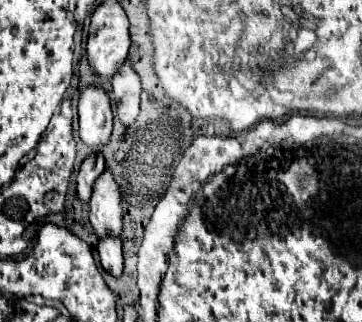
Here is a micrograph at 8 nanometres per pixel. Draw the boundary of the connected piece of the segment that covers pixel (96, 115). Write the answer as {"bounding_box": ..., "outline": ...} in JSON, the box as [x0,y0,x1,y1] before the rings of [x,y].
{"bounding_box":[78,85,112,145],"outline":[[[88,85],[78,99],[80,137],[86,145],[104,145],[112,133],[112,105],[108,93],[96,85]]]}

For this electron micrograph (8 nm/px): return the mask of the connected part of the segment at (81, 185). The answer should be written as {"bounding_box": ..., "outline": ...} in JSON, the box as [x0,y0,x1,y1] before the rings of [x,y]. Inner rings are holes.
{"bounding_box":[78,151,104,201],"outline":[[[98,151],[98,153],[90,153],[82,165],[80,165],[80,171],[78,171],[78,197],[82,201],[88,201],[90,195],[92,195],[92,185],[94,181],[100,177],[100,173],[104,171],[104,155]]]}

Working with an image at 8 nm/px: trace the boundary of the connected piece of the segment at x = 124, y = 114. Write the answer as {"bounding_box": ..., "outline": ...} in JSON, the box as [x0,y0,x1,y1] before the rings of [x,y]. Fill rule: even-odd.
{"bounding_box":[112,59,140,125],"outline":[[[130,59],[118,67],[112,81],[112,93],[118,103],[118,117],[124,125],[132,125],[140,107],[140,77],[134,71]]]}

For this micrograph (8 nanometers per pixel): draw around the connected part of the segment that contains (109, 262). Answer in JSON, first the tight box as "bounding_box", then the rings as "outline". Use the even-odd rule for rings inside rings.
{"bounding_box":[98,235,122,277],"outline":[[[106,235],[106,239],[98,241],[98,255],[104,271],[114,277],[122,275],[122,241],[114,239],[114,235]]]}

